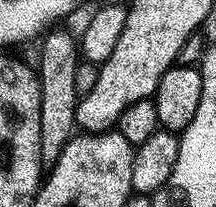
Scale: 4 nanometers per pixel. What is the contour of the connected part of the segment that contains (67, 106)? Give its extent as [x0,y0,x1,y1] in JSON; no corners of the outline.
[36,30,80,166]

